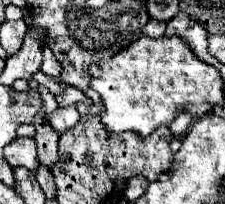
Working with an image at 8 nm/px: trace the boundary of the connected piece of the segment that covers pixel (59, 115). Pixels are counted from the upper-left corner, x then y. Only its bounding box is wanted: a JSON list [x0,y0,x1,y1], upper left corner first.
[47,106,81,134]

